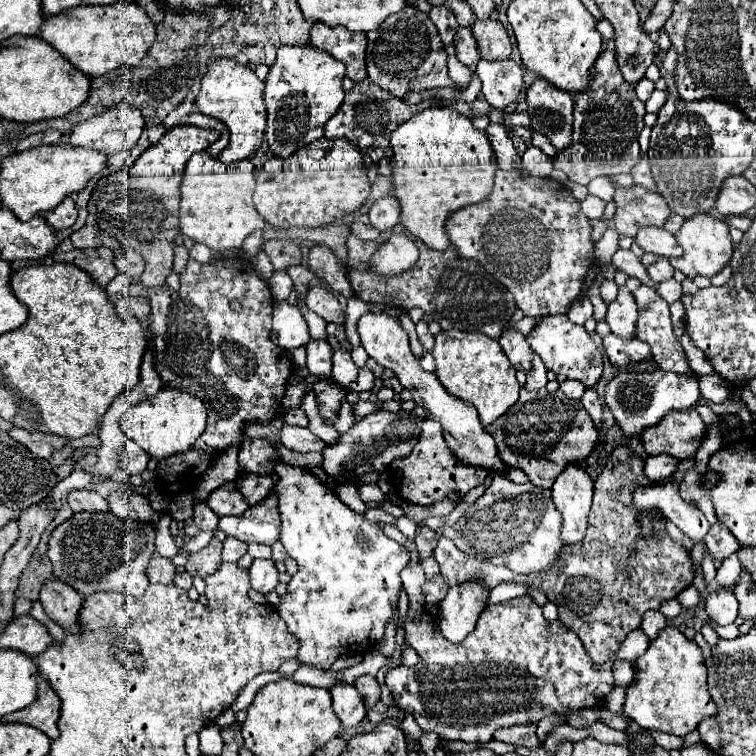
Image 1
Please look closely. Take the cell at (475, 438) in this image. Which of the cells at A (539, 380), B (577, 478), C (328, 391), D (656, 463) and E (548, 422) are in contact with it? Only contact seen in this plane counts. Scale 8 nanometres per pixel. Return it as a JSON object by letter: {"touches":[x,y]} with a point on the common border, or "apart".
{"A":"apart","B":"apart","C":"apart","D":"apart","E":{"touches":[496,446]}}

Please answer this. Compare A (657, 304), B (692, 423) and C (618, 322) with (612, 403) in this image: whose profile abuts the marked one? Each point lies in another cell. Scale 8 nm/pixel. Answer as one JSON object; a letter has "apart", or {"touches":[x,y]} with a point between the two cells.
{"A":{"touches":[674,372]},"B":{"touches":[662,418]},"C":"apart"}

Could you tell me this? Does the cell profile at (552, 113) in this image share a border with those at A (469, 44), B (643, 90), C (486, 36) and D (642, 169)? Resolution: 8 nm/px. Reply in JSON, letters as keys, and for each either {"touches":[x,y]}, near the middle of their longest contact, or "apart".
{"A":"apart","B":"apart","C":"apart","D":"apart"}

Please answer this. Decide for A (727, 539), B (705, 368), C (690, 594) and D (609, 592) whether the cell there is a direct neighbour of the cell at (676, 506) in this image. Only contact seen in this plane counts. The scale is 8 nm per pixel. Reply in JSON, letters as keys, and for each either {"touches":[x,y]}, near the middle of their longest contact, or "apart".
{"A":{"touches":[707,532]},"B":"apart","C":"apart","D":{"touches":[632,496]}}

